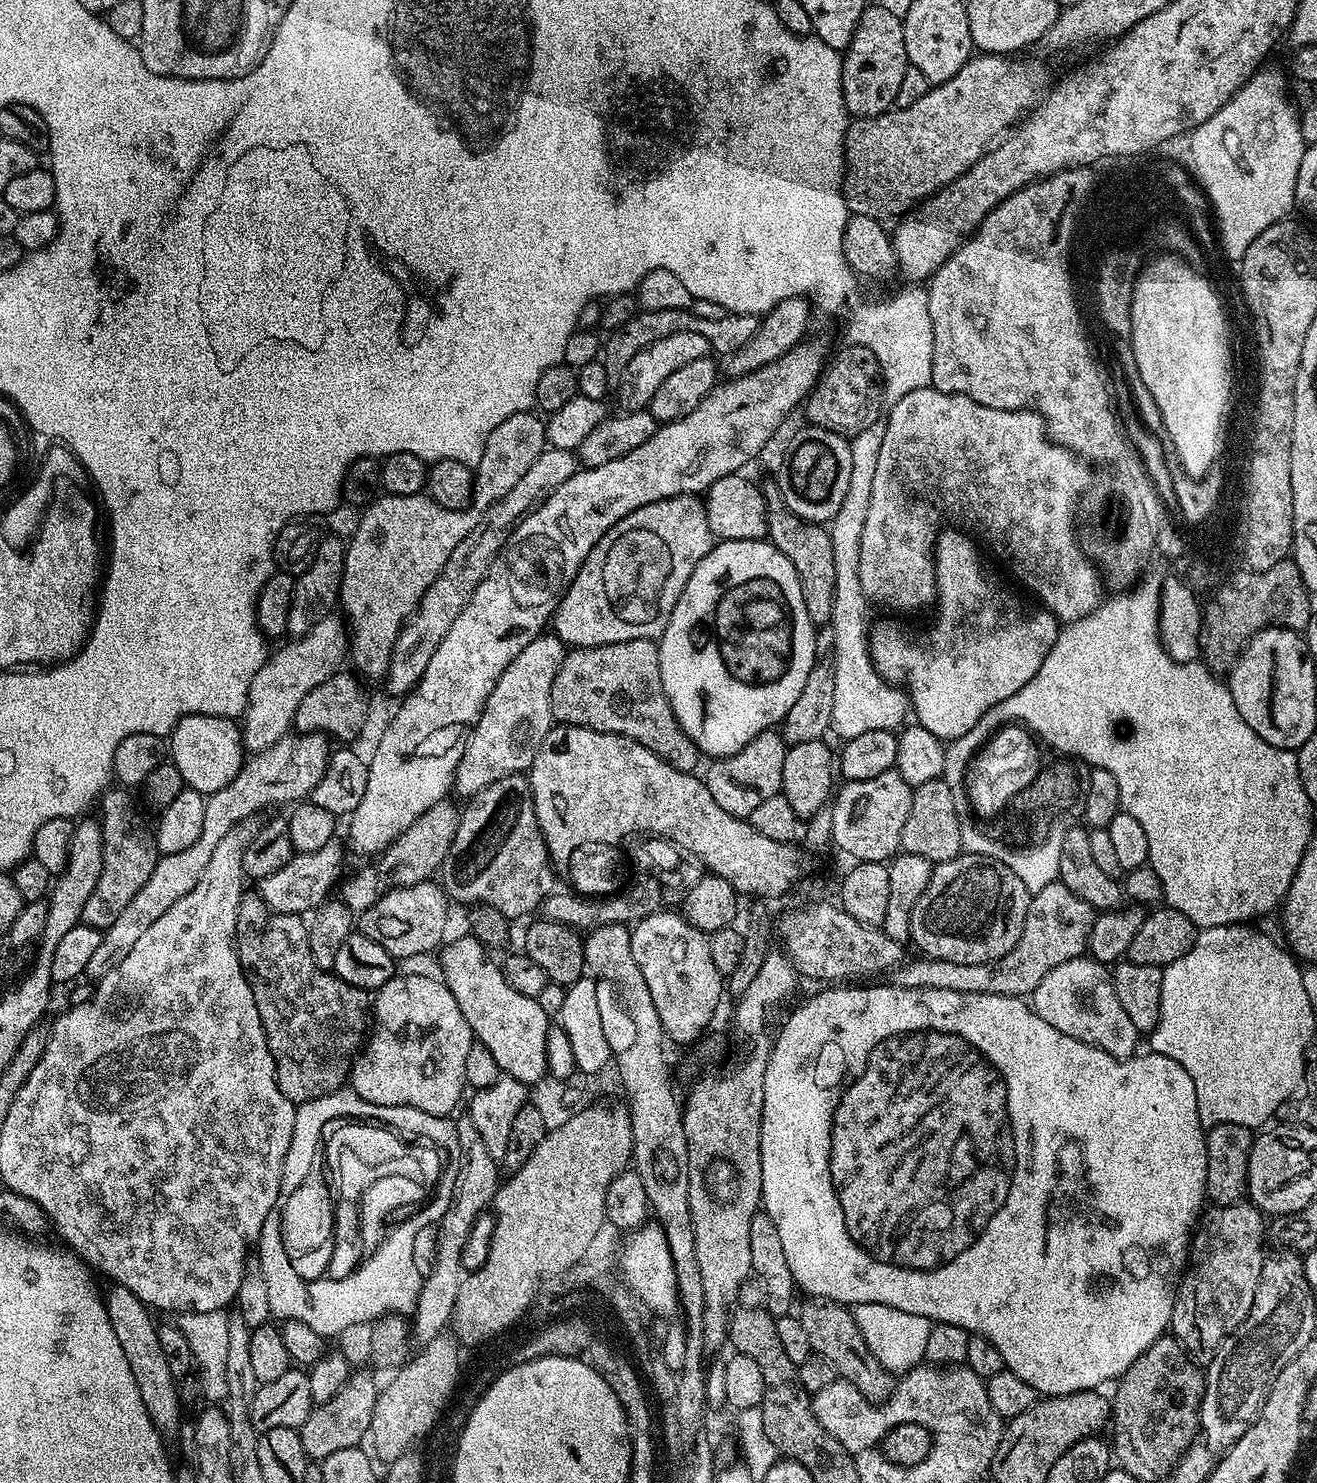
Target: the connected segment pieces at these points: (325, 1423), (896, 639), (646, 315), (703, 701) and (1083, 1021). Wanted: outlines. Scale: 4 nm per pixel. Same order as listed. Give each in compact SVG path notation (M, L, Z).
M349 1371L348 1380L342 1390L338 1390L338 1394L330 1398L330 1402L315 1405L306 1422L298 1430L302 1438L302 1450L306 1450L309 1461L319 1462L338 1450L361 1447L371 1430L377 1393L378 1383L376 1384L370 1373Z
M943 533L937 543L936 594L940 609L932 629L929 632L907 632L884 620L881 624L873 623L868 634L868 649L878 674L907 691L915 719L930 730L930 734L945 742L962 738L986 710L998 706L998 702L1006 702L1010 694L1018 694L1018 690L1042 670L1042 662L1046 662L1046 654L1054 650L1054 642L1062 627L1056 615L1043 606L1024 616L1023 602L1014 593L1007 592L1003 582L984 565L976 549L977 541L971 535L953 533Z
M640 310L626 326L611 329L609 340L605 339L602 344L602 363L606 366L606 378L609 385L619 385L622 378L622 370L626 370L626 365L630 363L630 358L642 350L646 350L654 342L662 338L670 338L670 334L702 334L706 338L709 349L713 353L725 352L731 354L738 351L760 328L761 317L750 314L730 314L726 318L698 318L691 310L650 310L649 312Z
M767 539L762 540L722 540L713 543L711 550L694 566L694 574L690 574L690 582L682 590L674 610L670 614L670 622L664 633L658 637L660 650L660 673L662 686L666 690L666 698L674 710L674 718L686 730L686 734L695 742L701 753L708 758L719 758L738 754L746 742L750 742L758 734L775 729L784 719L784 715L798 702L798 694L802 694L802 686L806 686L806 678L810 678L810 670L818 662L815 648L817 629L806 614L806 602L802 602L802 586L798 582L798 574L794 566L790 566L790 558L782 554Z
M1087 955L1054 966L1032 992L1030 1007L1042 1022L1050 1022L1054 1030L1062 1030L1062 1034L1078 1038L1078 1042L1086 1042L1119 1060L1137 1055L1136 1043L1142 1040L1142 1034L1122 1010L1118 994L1114 994L1111 971Z

